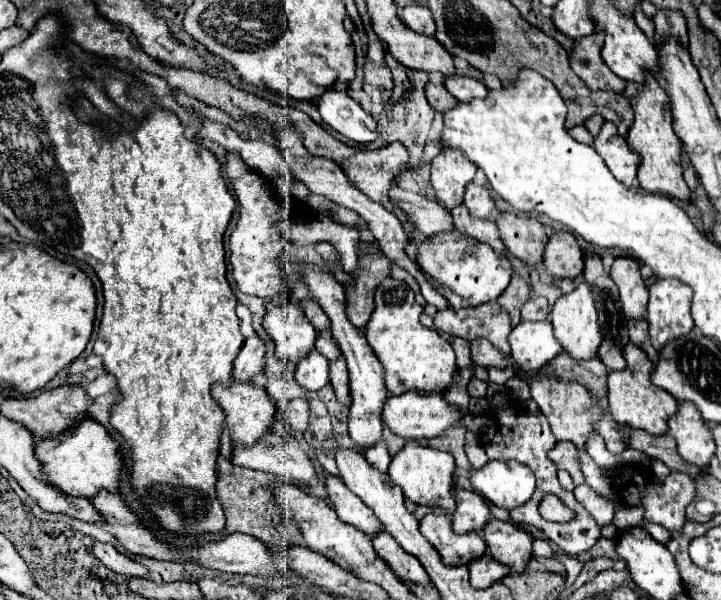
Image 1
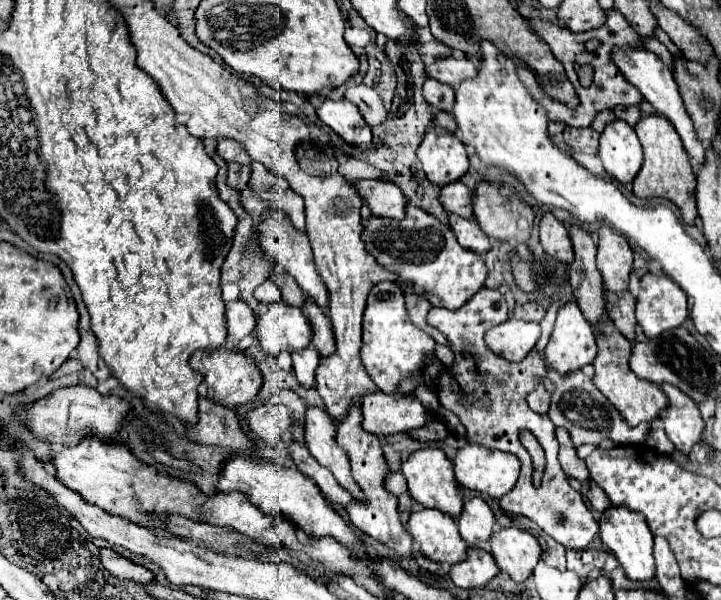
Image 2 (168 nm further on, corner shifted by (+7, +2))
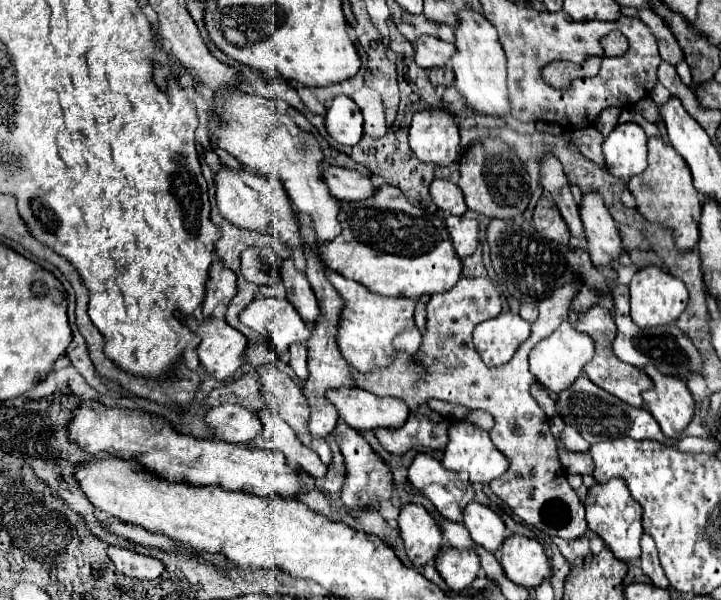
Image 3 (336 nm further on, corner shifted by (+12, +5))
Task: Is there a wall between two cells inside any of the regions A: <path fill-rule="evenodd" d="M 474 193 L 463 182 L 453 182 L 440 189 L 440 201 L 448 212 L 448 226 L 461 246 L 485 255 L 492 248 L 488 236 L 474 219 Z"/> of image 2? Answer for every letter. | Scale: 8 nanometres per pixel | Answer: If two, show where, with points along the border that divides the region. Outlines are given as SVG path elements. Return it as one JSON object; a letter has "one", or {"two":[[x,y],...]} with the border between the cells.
{"A":{"two":[[448,213],[456,213],[467,219],[473,219]]}}

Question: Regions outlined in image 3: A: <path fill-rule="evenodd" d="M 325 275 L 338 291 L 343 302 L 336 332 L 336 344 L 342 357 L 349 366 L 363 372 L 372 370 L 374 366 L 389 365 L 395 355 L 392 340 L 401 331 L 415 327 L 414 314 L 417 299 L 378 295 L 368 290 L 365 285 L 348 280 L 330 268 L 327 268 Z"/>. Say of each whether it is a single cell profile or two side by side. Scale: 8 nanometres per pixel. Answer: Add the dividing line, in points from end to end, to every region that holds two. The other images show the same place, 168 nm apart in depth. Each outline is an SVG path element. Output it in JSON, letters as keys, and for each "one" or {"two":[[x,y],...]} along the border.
{"A":"one"}

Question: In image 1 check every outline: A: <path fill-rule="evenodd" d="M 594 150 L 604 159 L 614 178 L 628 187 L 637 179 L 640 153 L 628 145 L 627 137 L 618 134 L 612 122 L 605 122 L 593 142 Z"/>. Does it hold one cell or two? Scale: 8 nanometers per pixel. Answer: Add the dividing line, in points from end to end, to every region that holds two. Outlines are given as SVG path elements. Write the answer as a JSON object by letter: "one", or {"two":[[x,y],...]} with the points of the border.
{"A":"one"}

